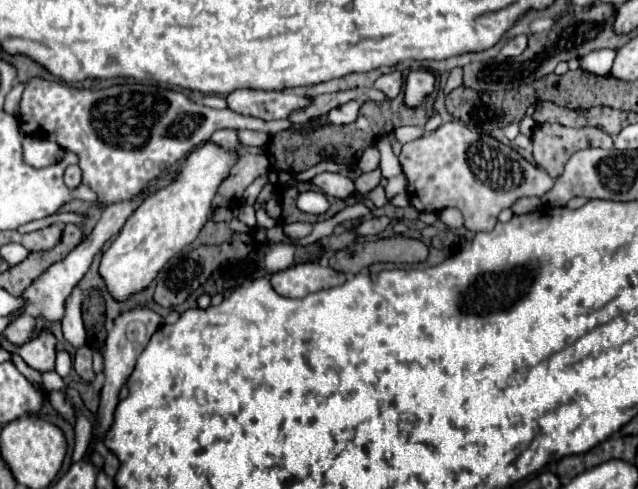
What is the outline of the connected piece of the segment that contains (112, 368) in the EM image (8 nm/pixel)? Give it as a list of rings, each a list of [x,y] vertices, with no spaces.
[[[132,309],[128,313],[122,313],[116,321],[114,327],[106,339],[104,345],[104,387],[102,387],[102,399],[100,399],[100,407],[98,407],[98,433],[100,437],[104,437],[104,433],[108,431],[108,427],[112,425],[112,413],[114,407],[118,403],[118,391],[120,387],[126,383],[128,375],[132,373],[138,355],[144,351],[144,347],[148,345],[150,337],[164,325],[164,317],[160,317],[158,313],[154,313],[152,309]]]

